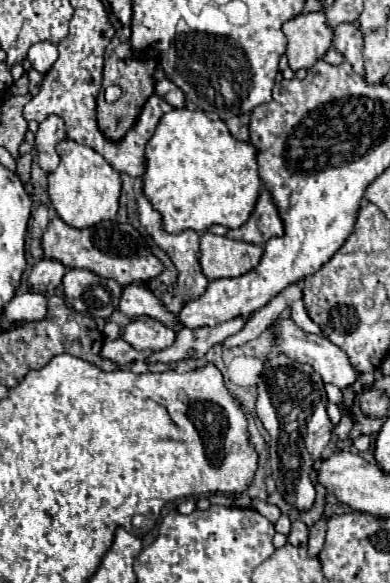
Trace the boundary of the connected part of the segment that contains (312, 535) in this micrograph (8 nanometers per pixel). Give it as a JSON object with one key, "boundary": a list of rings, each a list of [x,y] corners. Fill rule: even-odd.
{"boundary":[[[323,517],[323,521],[315,523],[315,525],[309,529],[307,546],[310,557],[317,557],[323,548],[323,543],[325,543],[325,521],[327,521],[327,517]]]}

